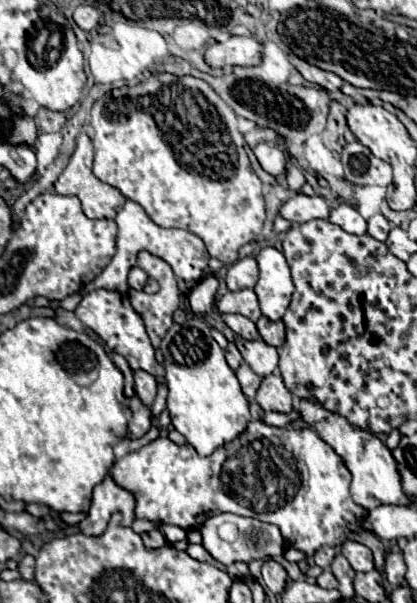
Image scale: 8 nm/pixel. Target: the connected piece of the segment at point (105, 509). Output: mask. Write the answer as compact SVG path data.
M105 476L105 482L93 488L93 502L87 518L79 524L81 532L87 536L99 536L105 532L107 522L113 512L123 514L123 526L131 526L135 520L135 496L121 488L113 476Z

